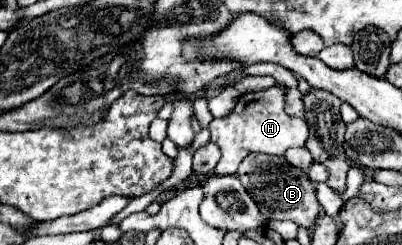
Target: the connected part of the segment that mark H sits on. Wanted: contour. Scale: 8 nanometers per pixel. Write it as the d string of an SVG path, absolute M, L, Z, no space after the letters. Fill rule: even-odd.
M276 86L260 92L244 94L238 100L238 106L224 118L214 118L210 122L212 142L220 146L222 158L214 168L214 174L236 174L240 162L250 152L266 152L266 154L284 154L292 146L304 146L308 138L308 126L302 118L288 116L284 112L284 92Z

